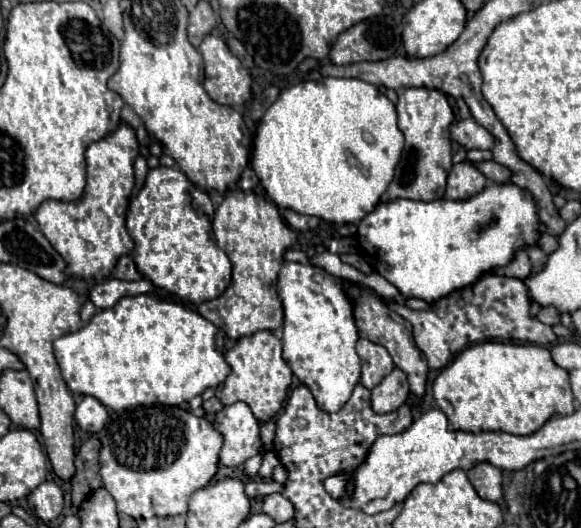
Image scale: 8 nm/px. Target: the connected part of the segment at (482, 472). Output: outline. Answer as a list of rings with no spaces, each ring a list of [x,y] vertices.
[[[478,462],[468,472],[468,480],[476,488],[478,496],[490,502],[498,502],[502,496],[502,474],[500,468],[492,466],[490,462]]]

